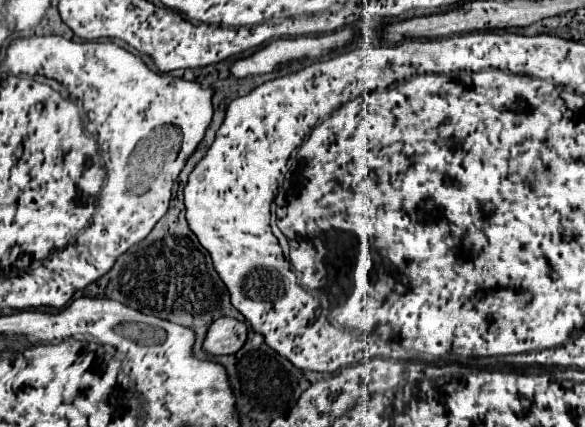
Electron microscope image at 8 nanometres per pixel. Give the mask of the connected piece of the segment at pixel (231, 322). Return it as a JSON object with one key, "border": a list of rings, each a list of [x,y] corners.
{"border":[[[232,317],[216,319],[206,333],[204,351],[212,355],[232,355],[244,347],[246,335],[248,335],[248,329],[244,323]]]}

